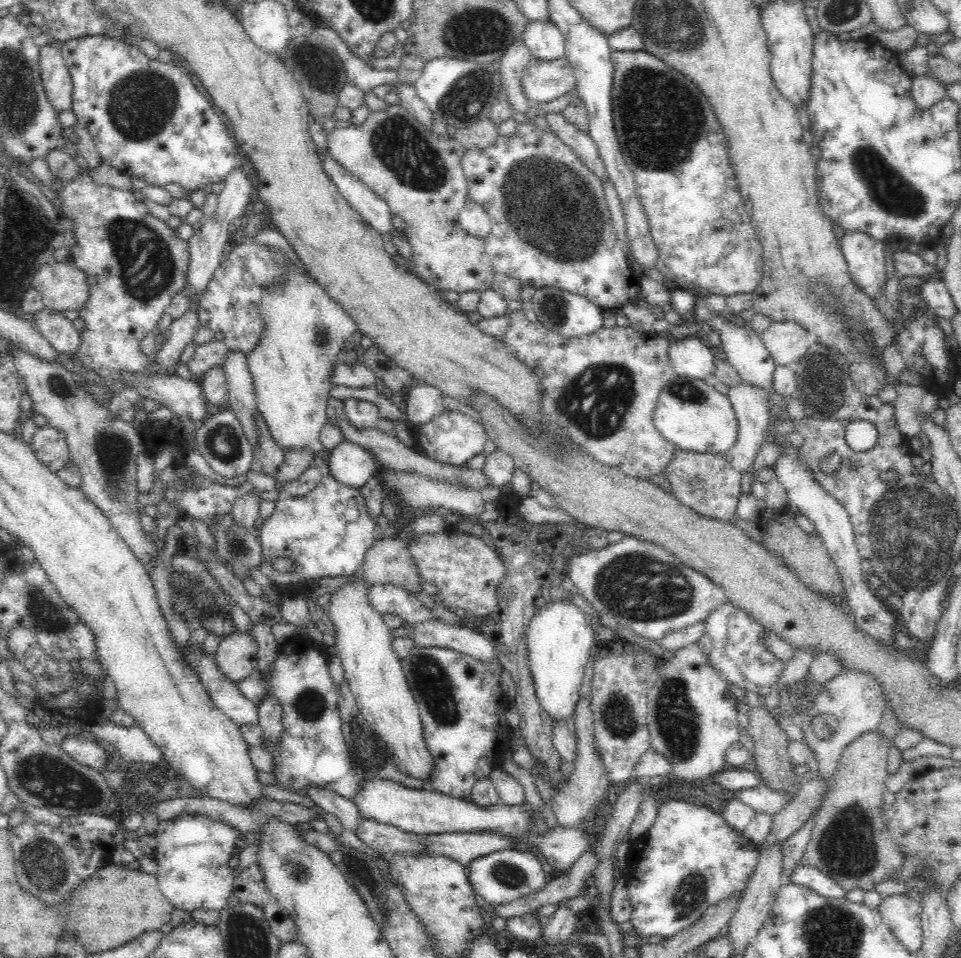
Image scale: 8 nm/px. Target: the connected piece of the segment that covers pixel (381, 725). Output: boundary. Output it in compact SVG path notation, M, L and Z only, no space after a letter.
M357 578L347 580L330 594L328 606L324 609L324 616L335 627L330 653L338 655L342 661L343 679L354 695L361 718L367 720L380 740L384 740L398 771L426 780L431 778L435 767L422 739L418 705L404 677L401 660L394 654L391 631L386 627L383 616L376 613L369 603L368 593L369 586Z

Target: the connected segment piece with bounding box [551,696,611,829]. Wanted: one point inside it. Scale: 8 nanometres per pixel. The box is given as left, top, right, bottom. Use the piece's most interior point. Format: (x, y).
(587, 785)

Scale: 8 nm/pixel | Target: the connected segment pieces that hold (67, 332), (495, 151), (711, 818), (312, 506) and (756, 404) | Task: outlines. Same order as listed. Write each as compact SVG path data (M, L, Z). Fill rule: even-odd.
M49 309L30 314L37 322L37 329L50 347L58 354L72 354L80 346L80 333L74 329L72 321Z
M533 123L522 124L517 126L518 134L514 138L504 138L499 136L496 142L484 150L465 150L461 163L463 166L463 173L467 180L468 198L474 202L481 204L484 210L491 218L491 230L488 236L485 236L485 251L490 257L492 268L495 273L502 274L516 278L522 282L523 286L532 286L533 288L560 288L566 292L586 297L594 304L597 304L603 309L613 310L623 307L625 304L633 303L640 295L639 278L637 274L632 271L631 264L628 264L622 245L614 235L614 229L610 222L610 213L608 213L608 205L604 199L604 189L600 179L588 170L588 167L582 163L577 155L568 147L562 140L554 133L547 133L540 129Z
M684 797L677 798L664 798L659 809L654 824L650 827L648 832L645 832L640 838L631 841L629 845L629 853L627 856L627 868L624 873L625 885L628 892L628 898L632 906L632 911L629 916L629 921L638 934L642 936L660 935L664 938L674 936L681 930L688 929L695 922L698 922L702 918L706 909L713 906L717 902L720 902L722 898L726 898L728 894L734 894L738 890L742 890L746 886L746 882L749 882L749 877L755 871L756 865L759 861L759 848L742 832L735 831L732 827L726 824L726 821L722 819L720 813L716 813L704 806L695 806Z
M329 475L322 479L307 496L292 498L284 495L275 501L275 505L273 514L262 524L258 537L264 558L258 568L266 574L273 585L277 585L284 592L286 588L294 590L294 586L300 586L302 582L312 580L312 578L350 576L360 571L367 551L376 540L377 529L372 516L368 514L367 506L358 487L348 487ZM279 557L294 560L294 570L279 573L272 566L272 560Z
M742 381L736 386L730 387L727 396L732 403L736 421L738 421L738 436L725 455L730 466L744 476L744 473L750 473L753 470L756 454L766 442L765 433L768 428L768 418L770 418L770 411L768 411L770 410L770 401L768 401L768 393L764 389L746 385Z

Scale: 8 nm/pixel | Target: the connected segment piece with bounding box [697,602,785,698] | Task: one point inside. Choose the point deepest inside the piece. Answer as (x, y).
(734, 643)

